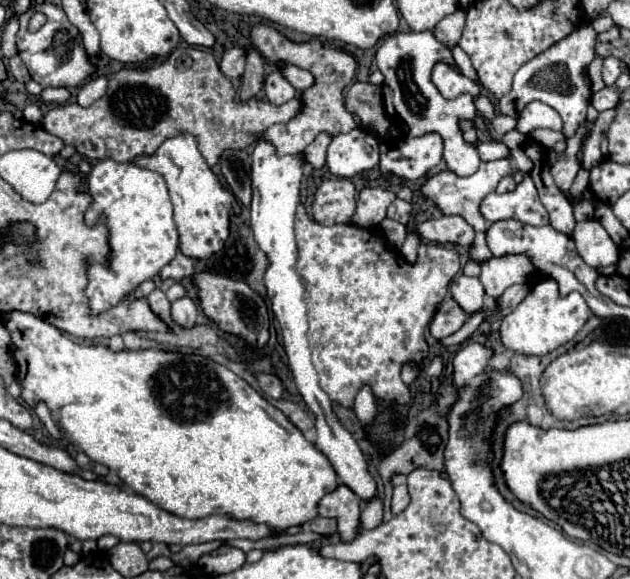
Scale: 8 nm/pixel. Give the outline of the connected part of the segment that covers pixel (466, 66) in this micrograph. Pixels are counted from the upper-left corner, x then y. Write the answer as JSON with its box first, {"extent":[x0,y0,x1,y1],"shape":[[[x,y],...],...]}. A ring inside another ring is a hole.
{"extent":[451,47,479,83],"shape":[[[455,47],[451,53],[453,53],[453,59],[455,59],[459,71],[461,71],[465,77],[469,77],[469,79],[473,79],[475,83],[479,83],[479,79],[477,79],[477,71],[473,69],[473,65],[471,65],[467,53],[465,53],[461,47]]]}

